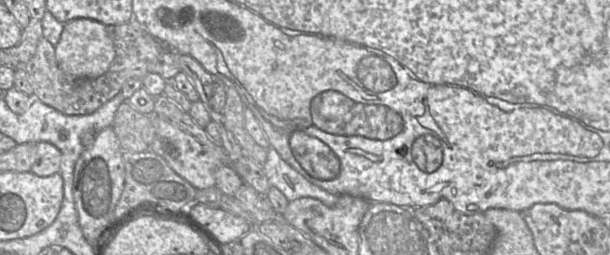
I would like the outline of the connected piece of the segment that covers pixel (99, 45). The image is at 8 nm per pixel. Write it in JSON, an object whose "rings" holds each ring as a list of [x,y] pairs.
{"rings":[[[88,18],[65,22],[60,39],[54,46],[57,64],[70,79],[97,78],[108,70],[115,58],[113,42],[106,25]]]}

